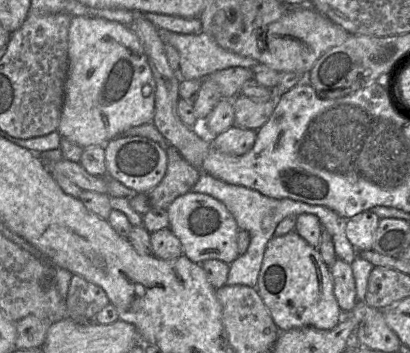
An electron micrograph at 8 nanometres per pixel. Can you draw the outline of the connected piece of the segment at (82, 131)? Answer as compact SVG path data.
M72 17L68 31L69 69L57 132L80 145L105 146L126 130L150 123L156 83L147 57L129 26L104 18Z

